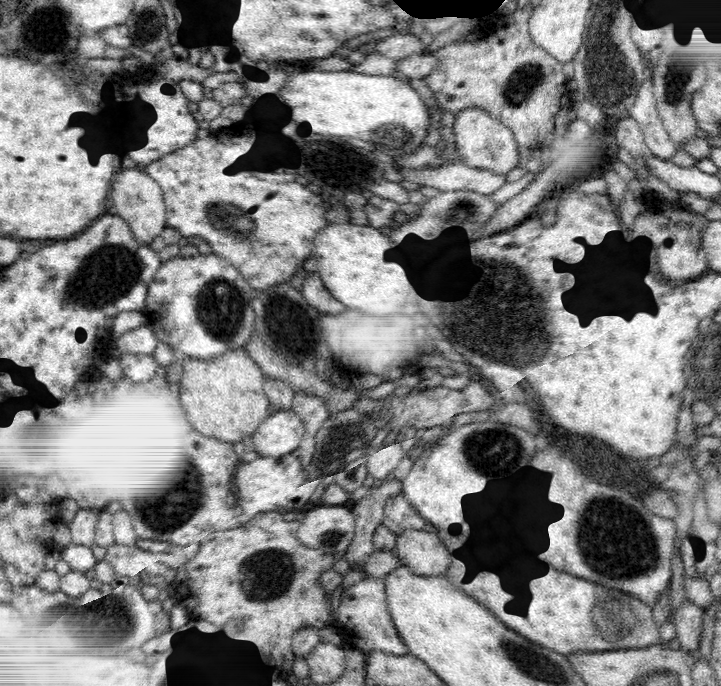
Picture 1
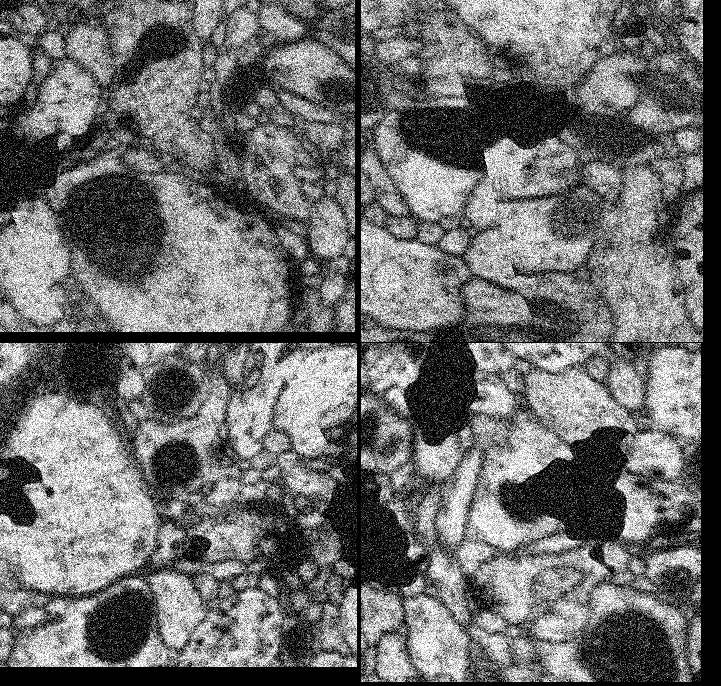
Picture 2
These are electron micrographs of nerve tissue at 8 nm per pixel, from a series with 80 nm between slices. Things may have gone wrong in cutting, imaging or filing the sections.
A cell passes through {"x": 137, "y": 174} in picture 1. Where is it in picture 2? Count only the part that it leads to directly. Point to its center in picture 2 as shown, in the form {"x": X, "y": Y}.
{"x": 180, "y": 610}

